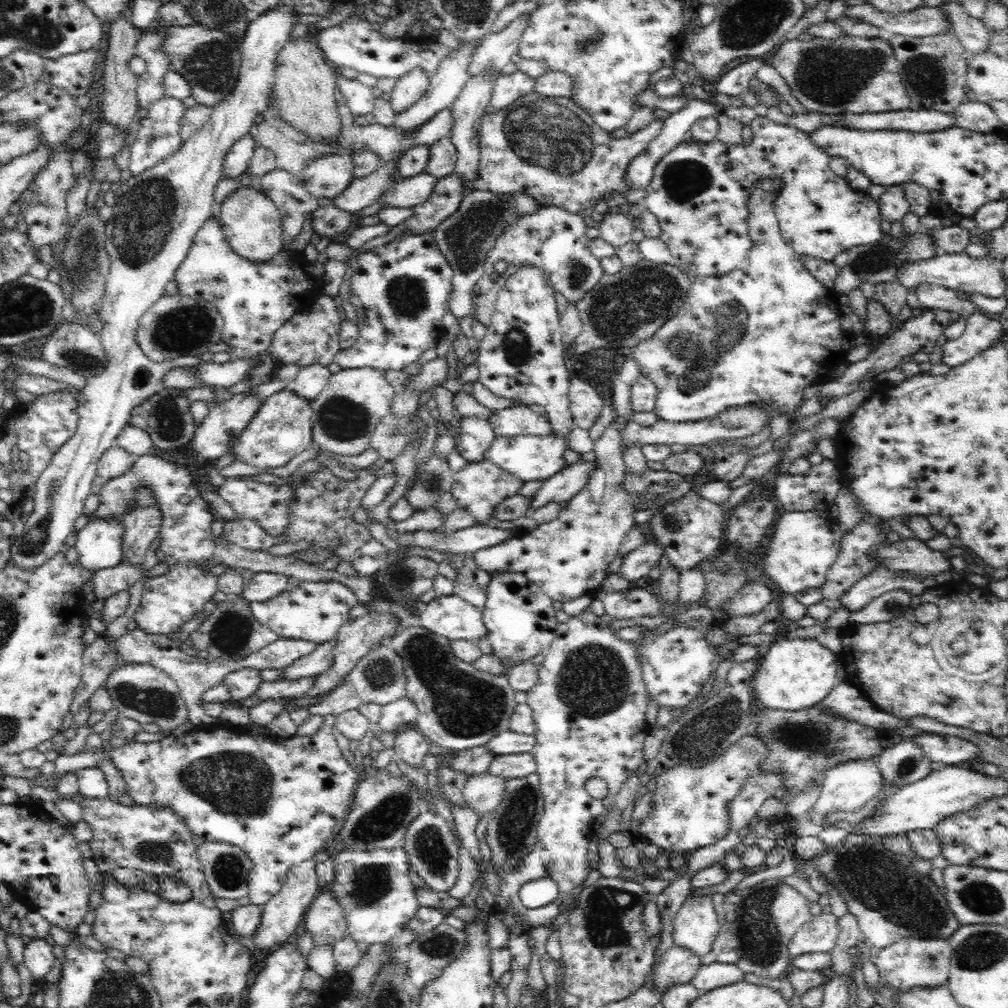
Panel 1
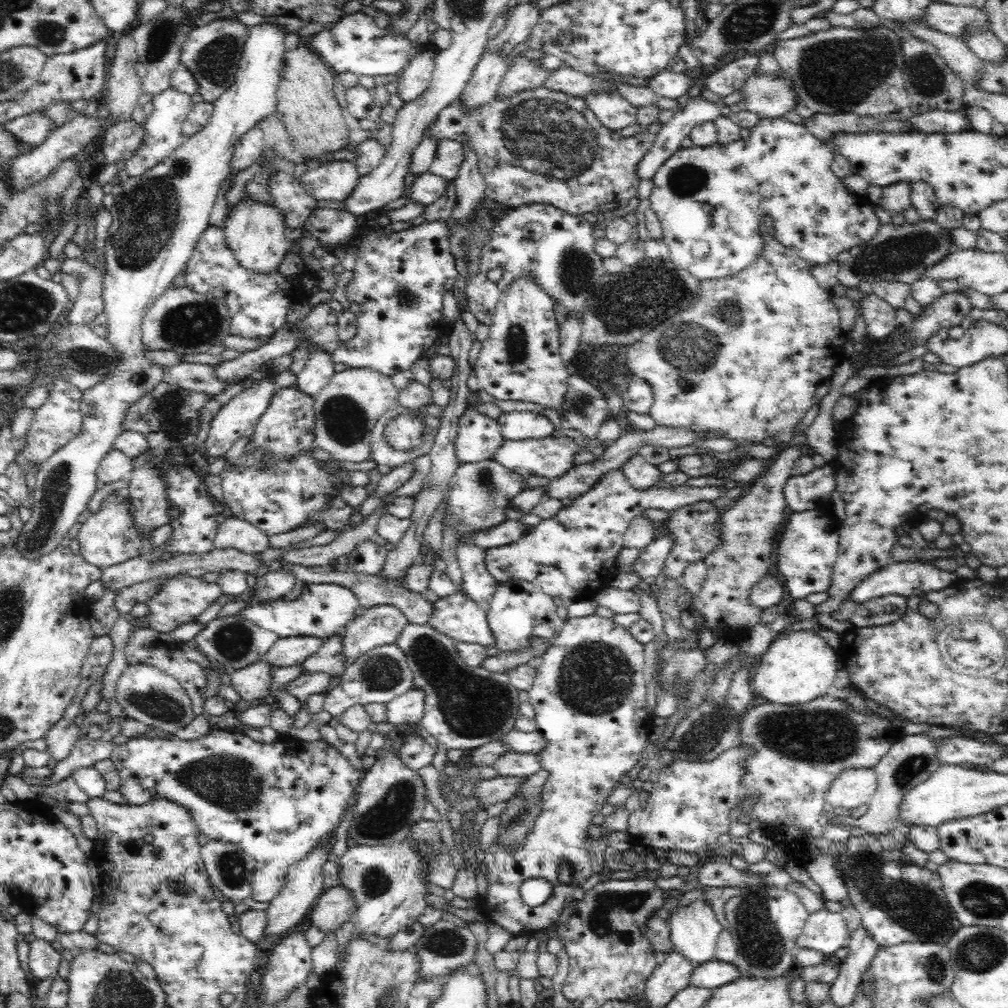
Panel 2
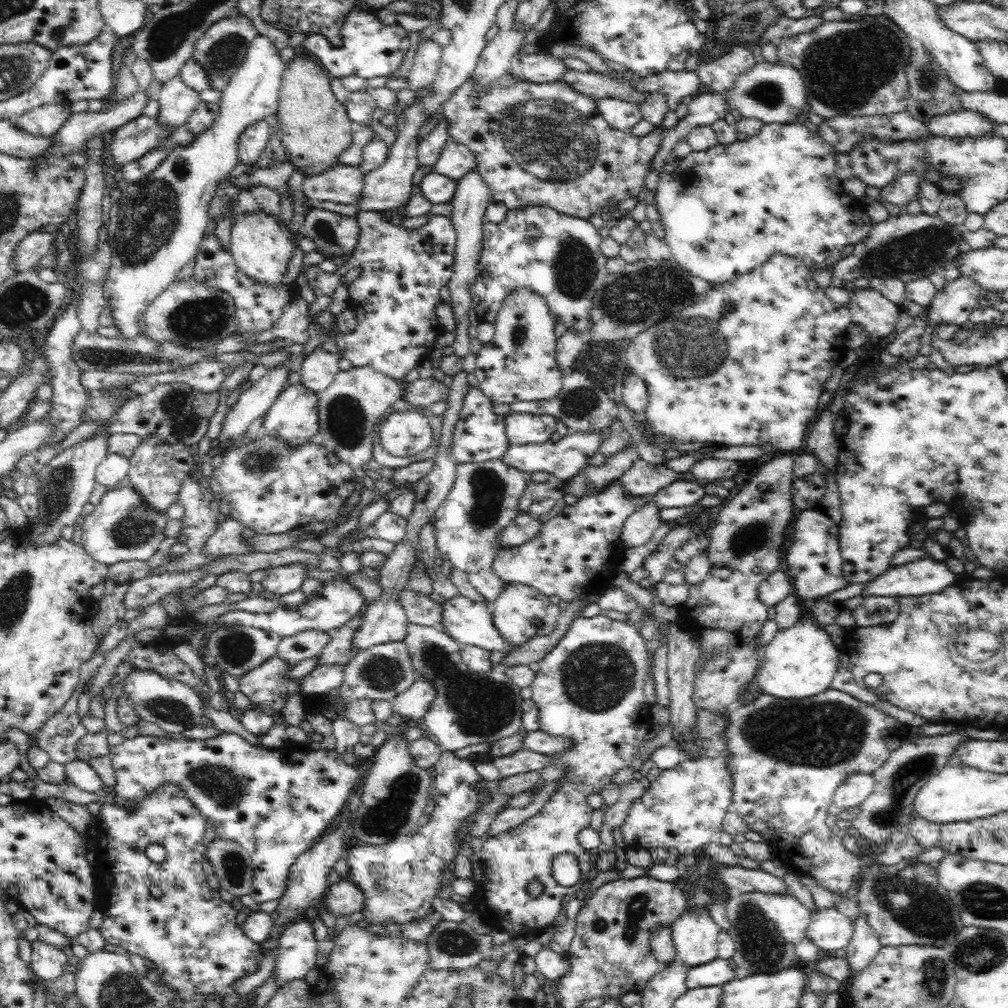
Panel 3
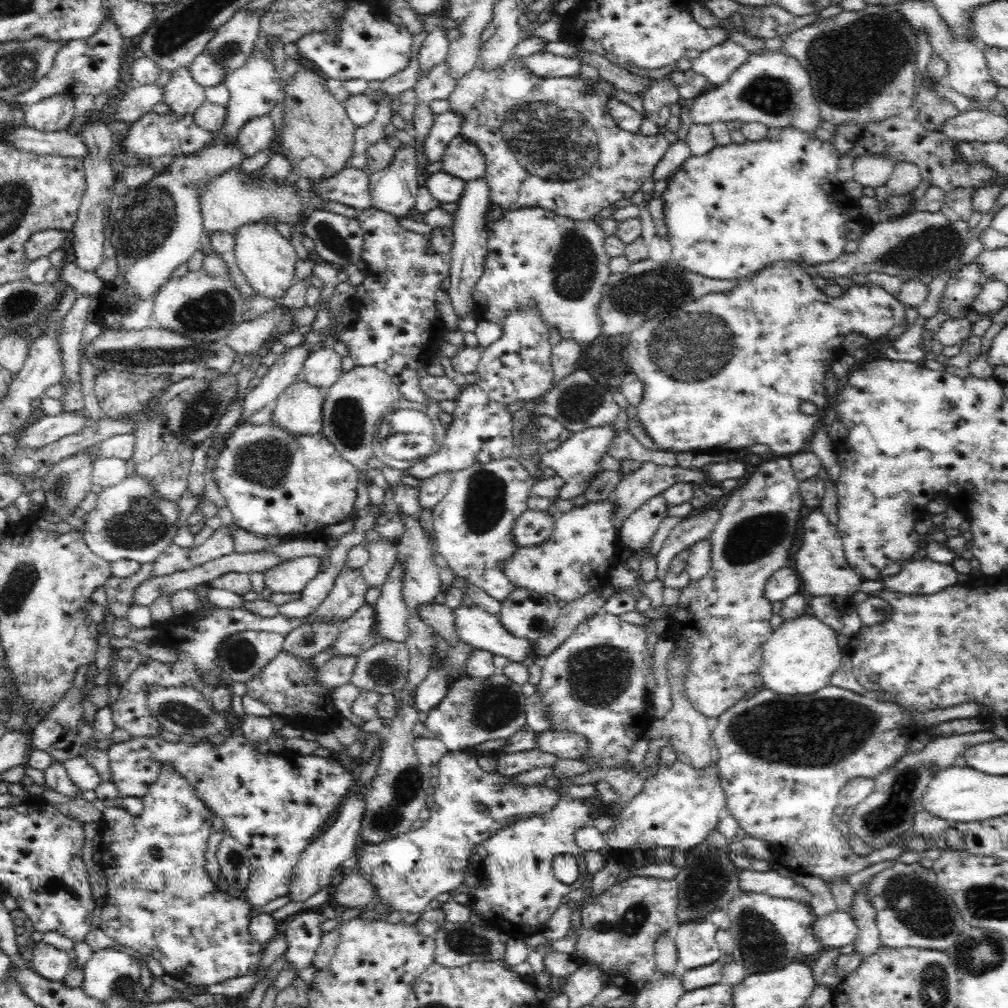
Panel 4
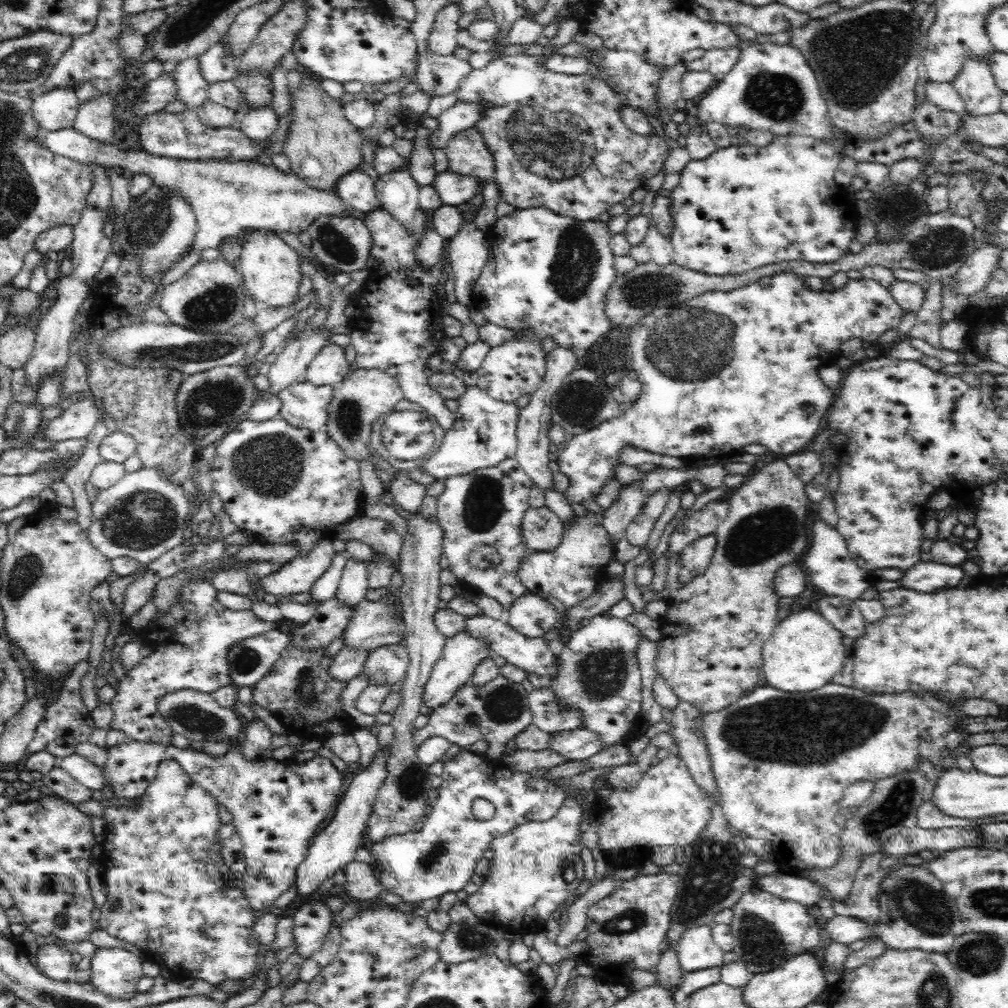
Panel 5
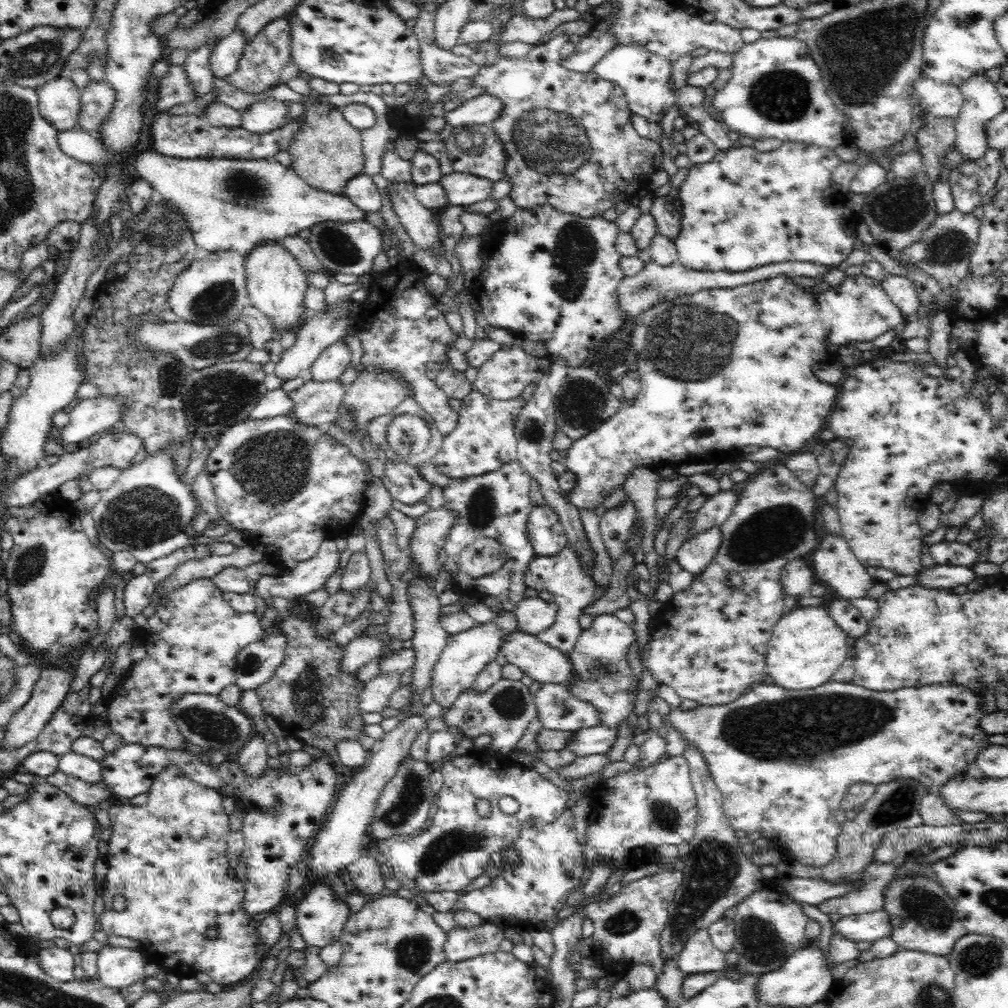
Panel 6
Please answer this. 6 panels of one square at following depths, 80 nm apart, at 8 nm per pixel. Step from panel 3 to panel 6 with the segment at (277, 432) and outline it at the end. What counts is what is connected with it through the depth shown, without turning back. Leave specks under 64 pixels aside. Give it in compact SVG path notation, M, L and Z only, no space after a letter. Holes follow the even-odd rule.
M308 381L304 382L299 388L286 392L288 399L292 400L292 410L287 415L295 424L312 426L317 428L326 423L334 423L338 417L338 404L340 398L344 396L345 384L336 381Z

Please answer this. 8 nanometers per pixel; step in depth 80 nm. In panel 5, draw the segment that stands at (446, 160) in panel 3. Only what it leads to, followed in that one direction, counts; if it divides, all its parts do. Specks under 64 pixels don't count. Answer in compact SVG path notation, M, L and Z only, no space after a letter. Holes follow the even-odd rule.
M468 129L452 135L445 148L447 169L456 174L486 181L494 176L494 161L482 141L478 129Z

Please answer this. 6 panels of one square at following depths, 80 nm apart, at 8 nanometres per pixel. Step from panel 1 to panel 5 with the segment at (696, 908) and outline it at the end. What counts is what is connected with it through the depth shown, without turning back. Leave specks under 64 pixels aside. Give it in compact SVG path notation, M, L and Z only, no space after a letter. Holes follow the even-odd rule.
M710 923L686 928L676 944L677 957L683 973L723 965L725 952L713 941Z

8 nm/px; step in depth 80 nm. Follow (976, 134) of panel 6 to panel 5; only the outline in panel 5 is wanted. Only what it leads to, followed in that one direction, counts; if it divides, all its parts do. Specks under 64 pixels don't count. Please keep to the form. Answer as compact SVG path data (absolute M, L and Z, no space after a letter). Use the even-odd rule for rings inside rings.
M966 56L950 84L965 100L967 114L982 116L1000 110L1002 91L997 88L988 62L975 56Z

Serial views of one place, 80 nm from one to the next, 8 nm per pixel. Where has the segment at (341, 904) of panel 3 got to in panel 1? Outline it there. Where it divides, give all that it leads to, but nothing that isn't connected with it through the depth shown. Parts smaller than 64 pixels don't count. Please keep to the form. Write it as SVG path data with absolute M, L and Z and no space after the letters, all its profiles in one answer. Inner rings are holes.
M329 892L320 893L310 904L301 921L300 933L308 933L314 947L330 945L332 948L347 935L342 908Z

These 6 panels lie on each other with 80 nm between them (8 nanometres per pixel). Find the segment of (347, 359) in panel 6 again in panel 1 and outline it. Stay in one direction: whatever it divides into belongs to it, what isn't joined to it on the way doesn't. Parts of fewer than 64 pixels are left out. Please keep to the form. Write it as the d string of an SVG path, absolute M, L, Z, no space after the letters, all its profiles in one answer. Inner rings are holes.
M318 364L308 366L308 368L301 368L296 373L296 378L290 384L290 389L294 391L298 397L312 402L316 400L316 397L328 384L330 376L330 370Z

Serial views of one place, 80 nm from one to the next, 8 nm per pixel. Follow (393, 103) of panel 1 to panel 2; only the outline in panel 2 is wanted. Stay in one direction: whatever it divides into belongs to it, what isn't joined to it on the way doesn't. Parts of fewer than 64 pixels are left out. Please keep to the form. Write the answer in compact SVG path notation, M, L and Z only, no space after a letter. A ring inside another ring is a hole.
M427 44L426 51L418 53L399 76L398 92L404 103L416 100L431 84L437 48Z

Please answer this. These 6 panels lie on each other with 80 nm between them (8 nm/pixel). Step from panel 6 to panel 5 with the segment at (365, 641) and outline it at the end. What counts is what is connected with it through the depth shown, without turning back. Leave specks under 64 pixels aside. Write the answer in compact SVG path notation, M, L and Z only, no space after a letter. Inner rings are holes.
M343 646L326 666L326 673L330 675L330 679L345 683L360 675L366 656L368 656L367 650Z

